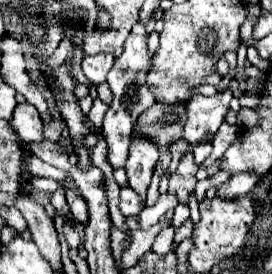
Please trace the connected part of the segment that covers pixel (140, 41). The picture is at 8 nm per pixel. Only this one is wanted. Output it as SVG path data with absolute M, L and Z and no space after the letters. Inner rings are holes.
M139 22L129 34L121 58L117 58L113 68L109 70L107 84L113 92L113 102L109 104L109 110L105 114L105 120L103 120L101 128L103 128L103 138L107 142L107 162L111 164L111 168L123 168L125 166L125 156L127 156L127 148L129 148L129 140L131 140L131 130L133 130L139 114L155 104L155 98L153 98L151 88L147 84L147 72L151 68L151 58L153 58L147 50L147 38L149 38L147 30Z

